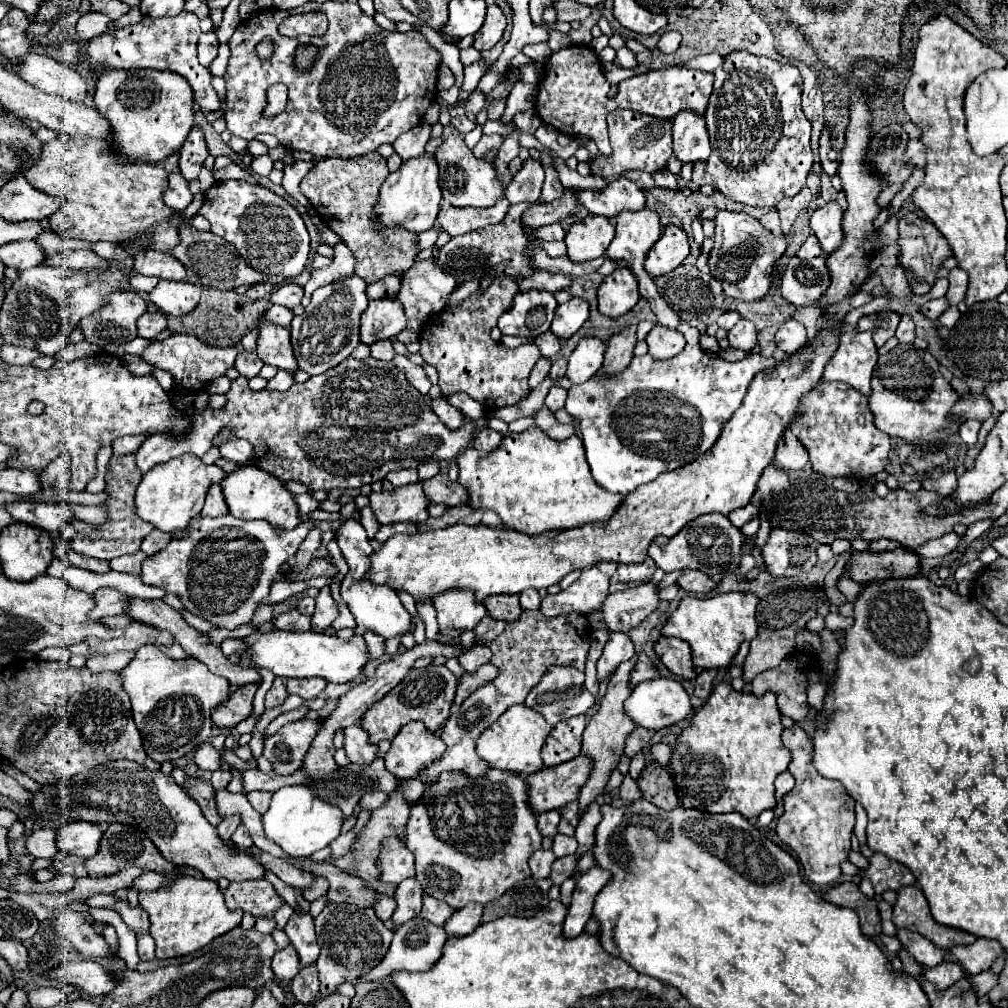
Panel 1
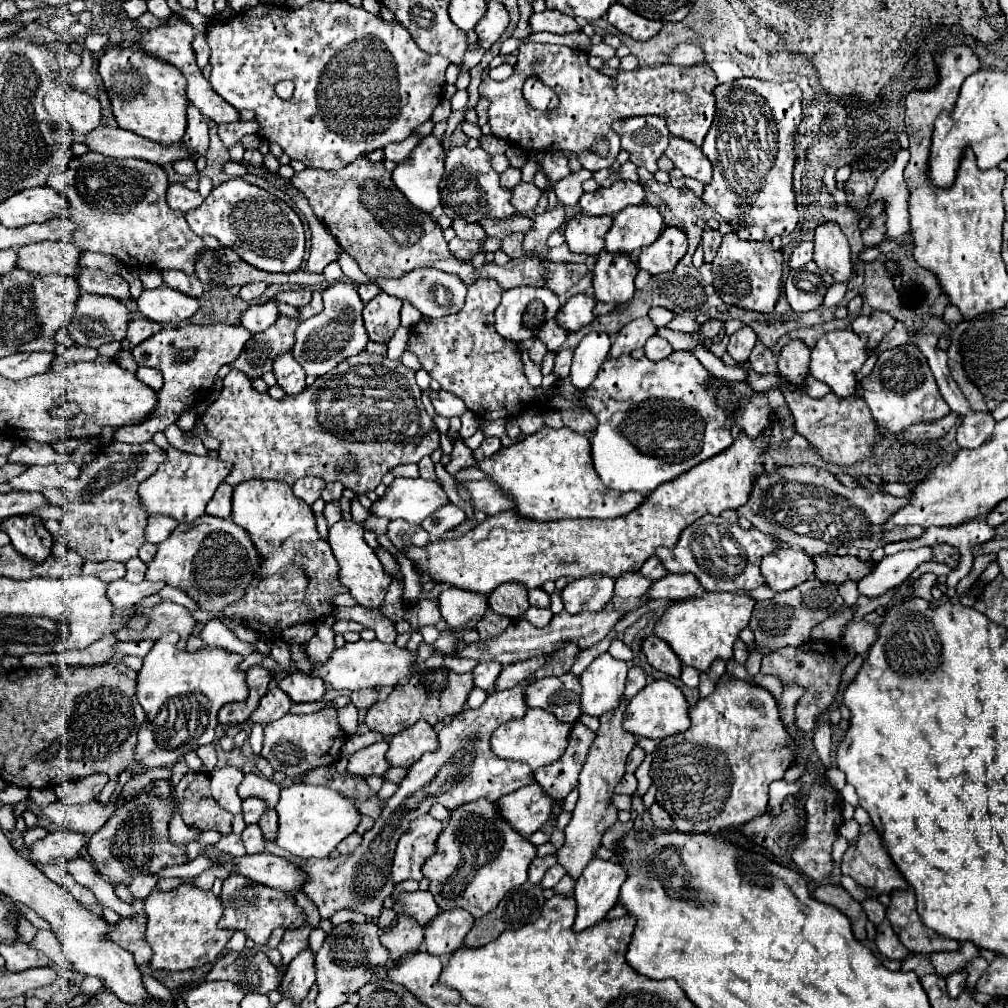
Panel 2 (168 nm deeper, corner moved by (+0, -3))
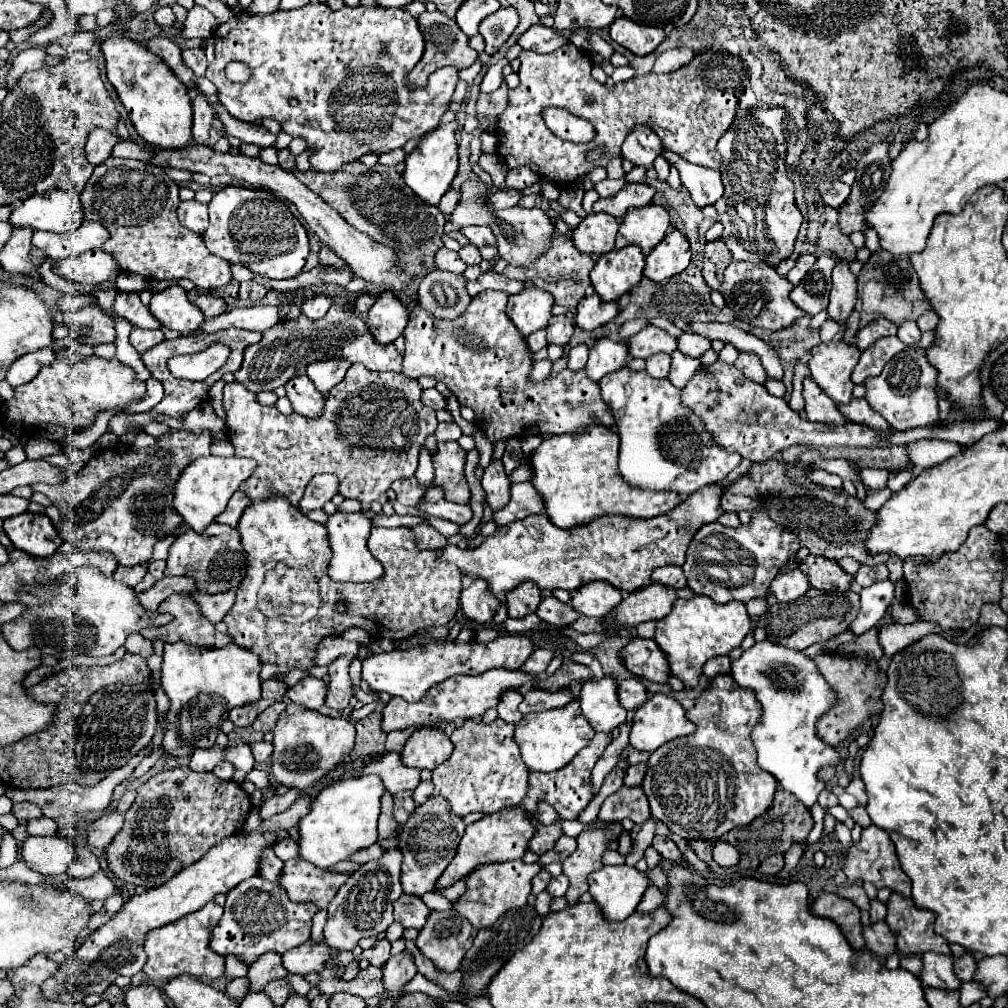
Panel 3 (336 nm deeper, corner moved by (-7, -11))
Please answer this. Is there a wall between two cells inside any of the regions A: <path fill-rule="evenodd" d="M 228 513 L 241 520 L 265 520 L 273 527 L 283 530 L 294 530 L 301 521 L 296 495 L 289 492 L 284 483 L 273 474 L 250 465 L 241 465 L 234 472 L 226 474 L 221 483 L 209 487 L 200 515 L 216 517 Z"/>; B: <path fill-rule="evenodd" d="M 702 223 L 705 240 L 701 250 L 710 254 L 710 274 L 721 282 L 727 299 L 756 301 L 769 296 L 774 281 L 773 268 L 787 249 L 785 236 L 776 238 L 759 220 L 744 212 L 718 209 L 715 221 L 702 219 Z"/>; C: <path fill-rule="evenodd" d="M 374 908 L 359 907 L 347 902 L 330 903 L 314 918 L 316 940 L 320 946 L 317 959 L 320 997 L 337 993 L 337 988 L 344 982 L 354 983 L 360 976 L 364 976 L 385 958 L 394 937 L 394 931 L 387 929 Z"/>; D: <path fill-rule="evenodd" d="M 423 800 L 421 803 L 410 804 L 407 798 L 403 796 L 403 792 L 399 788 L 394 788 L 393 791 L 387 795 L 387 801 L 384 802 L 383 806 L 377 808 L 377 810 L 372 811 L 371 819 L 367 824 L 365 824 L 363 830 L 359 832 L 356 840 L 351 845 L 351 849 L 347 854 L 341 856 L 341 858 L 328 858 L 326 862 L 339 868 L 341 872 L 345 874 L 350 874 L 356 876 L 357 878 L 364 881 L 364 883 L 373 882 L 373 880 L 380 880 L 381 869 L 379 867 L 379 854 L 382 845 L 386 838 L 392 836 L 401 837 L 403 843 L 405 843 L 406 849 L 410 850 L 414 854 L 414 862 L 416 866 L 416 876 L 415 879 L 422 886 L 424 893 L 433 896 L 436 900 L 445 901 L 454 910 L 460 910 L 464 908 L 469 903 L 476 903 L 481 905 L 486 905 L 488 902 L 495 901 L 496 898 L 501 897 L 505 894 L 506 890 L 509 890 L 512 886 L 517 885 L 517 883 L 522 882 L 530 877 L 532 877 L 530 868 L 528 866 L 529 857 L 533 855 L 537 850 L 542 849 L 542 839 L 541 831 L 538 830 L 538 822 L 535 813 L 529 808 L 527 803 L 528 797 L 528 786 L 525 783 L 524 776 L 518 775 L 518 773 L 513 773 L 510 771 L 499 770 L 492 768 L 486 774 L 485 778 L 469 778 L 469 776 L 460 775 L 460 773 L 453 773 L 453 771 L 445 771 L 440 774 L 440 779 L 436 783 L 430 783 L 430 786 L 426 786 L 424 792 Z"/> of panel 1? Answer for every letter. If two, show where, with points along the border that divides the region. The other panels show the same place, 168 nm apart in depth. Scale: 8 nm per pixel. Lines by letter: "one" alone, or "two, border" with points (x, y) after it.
A: two, border (220, 483), (219, 485), (229, 512)
B: two, border (715, 221), (713, 244), (709, 253)
C: one
D: two, border (411, 804), (409, 806), (409, 817), (401, 836)

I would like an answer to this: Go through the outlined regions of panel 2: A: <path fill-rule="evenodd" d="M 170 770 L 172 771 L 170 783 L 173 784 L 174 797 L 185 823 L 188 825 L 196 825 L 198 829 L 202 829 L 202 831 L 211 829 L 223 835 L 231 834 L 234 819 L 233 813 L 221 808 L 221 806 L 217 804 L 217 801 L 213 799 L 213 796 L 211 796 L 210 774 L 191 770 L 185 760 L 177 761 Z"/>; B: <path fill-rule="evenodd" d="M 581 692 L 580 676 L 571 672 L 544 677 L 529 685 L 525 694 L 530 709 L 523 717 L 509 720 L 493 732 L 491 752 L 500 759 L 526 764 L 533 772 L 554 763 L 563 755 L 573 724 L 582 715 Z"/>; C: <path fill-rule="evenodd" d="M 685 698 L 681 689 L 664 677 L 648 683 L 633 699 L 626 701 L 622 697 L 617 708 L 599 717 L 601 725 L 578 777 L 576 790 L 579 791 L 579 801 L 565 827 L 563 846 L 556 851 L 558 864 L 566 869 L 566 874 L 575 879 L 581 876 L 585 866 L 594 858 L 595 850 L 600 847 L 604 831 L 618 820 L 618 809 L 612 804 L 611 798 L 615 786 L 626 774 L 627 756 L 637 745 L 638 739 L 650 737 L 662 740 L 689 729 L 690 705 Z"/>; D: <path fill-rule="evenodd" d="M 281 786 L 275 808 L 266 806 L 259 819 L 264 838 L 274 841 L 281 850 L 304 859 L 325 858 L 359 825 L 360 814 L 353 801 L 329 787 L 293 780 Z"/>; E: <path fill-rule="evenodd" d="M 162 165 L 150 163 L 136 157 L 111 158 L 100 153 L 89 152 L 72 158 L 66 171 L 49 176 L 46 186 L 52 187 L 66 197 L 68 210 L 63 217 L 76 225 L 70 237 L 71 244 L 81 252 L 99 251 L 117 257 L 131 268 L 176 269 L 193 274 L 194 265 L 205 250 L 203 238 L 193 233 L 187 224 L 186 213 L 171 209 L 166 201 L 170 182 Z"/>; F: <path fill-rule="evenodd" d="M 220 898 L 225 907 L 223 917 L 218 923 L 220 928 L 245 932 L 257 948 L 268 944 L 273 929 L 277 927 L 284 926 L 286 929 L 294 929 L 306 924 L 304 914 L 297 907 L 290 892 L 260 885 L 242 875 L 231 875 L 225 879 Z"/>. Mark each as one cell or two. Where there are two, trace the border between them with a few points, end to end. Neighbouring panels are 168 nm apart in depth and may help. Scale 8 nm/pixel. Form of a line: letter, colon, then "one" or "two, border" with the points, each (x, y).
A: one
B: two, border (530, 708), (543, 708), (551, 712), (559, 720), (572, 724)
C: two, border (627, 701), (621, 724), (627, 731), (638, 738)
D: two, border (274, 808), (277, 816), (274, 840)
E: one
F: one

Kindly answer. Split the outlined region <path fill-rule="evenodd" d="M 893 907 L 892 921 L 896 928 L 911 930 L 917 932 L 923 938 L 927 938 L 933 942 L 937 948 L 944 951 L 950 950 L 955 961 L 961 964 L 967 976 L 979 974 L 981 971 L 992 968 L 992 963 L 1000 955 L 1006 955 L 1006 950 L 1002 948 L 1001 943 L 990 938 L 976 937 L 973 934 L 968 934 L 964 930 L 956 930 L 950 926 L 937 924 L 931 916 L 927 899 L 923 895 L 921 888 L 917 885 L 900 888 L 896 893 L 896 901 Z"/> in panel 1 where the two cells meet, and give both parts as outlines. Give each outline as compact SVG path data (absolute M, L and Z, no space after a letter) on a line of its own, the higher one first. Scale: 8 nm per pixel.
M917 885L900 888L892 907L892 921L896 928L917 932L944 951L953 946L966 946L975 942L976 936L973 934L937 924L931 916L927 899Z
M976 937L973 944L953 946L949 950L967 976L992 968L992 963L998 956L1006 955L1006 950L999 941L983 937Z

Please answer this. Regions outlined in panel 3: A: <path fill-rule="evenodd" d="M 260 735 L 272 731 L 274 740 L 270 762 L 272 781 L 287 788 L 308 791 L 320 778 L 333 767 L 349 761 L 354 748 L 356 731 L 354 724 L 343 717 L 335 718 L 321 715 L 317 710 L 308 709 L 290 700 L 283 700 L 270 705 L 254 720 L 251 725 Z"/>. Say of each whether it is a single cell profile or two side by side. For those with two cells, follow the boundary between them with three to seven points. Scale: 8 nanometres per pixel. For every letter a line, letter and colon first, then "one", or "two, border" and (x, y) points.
A: two, border (286, 700), (285, 707), (271, 730)

